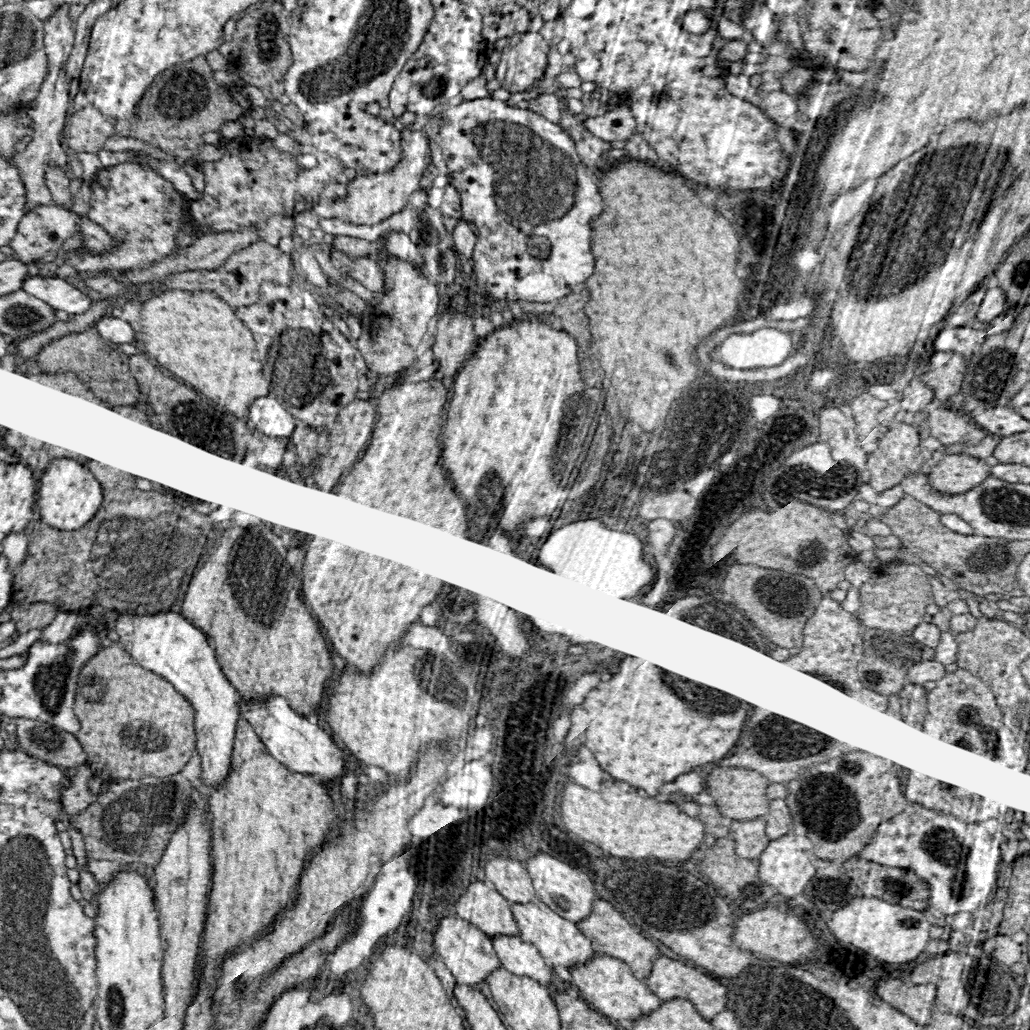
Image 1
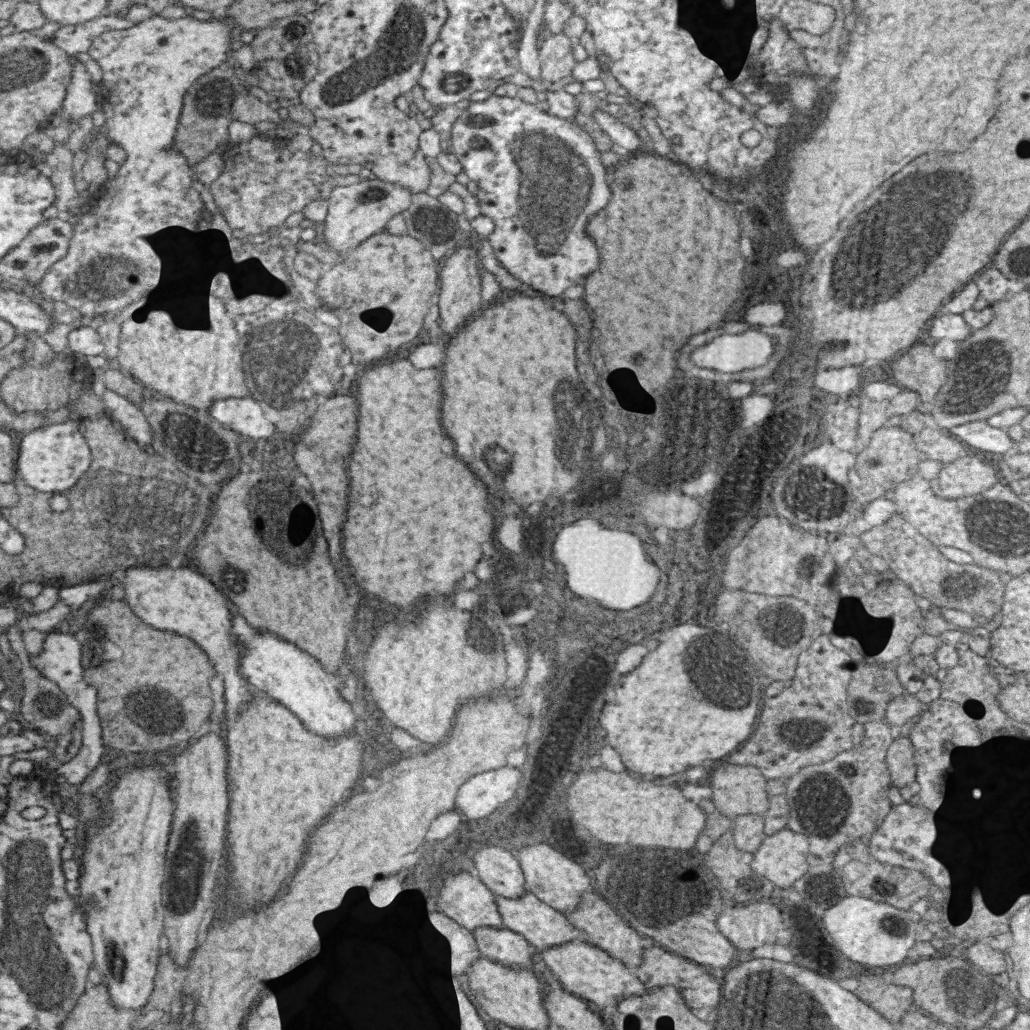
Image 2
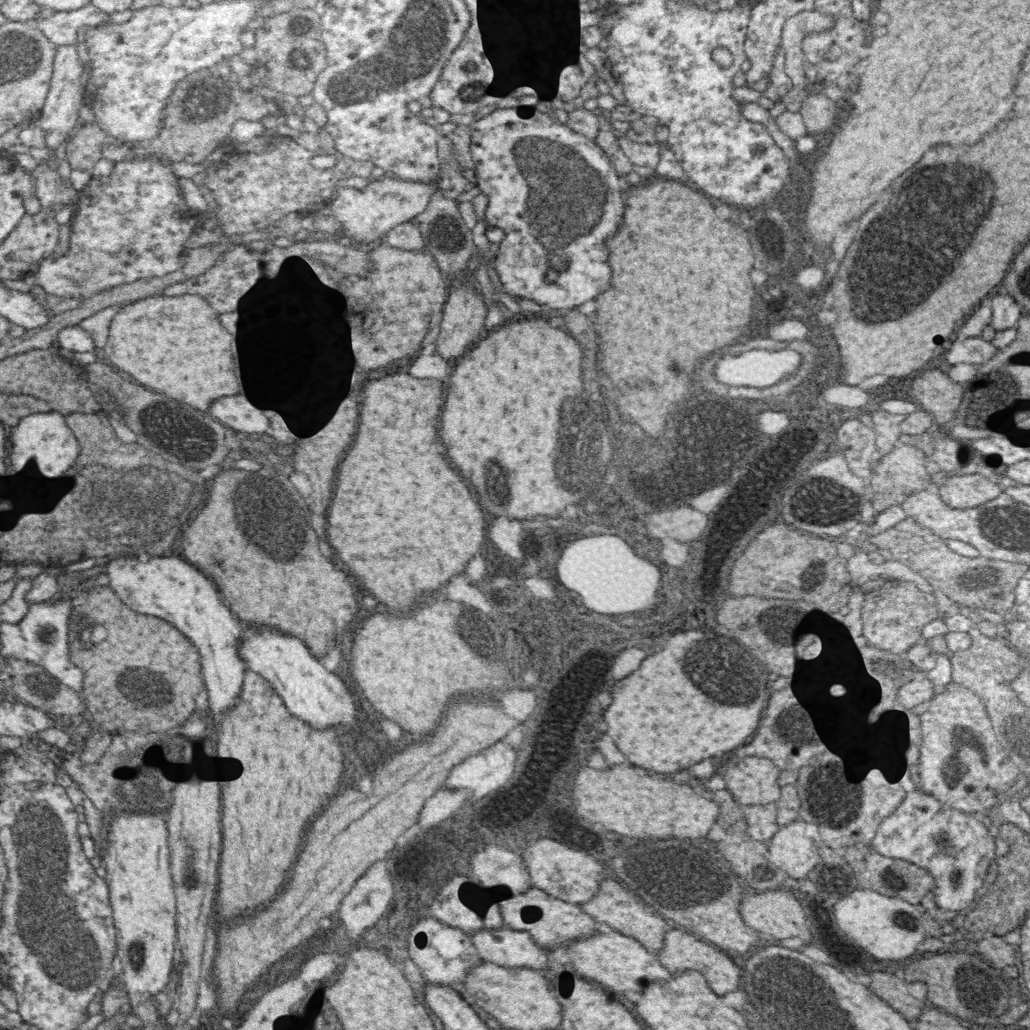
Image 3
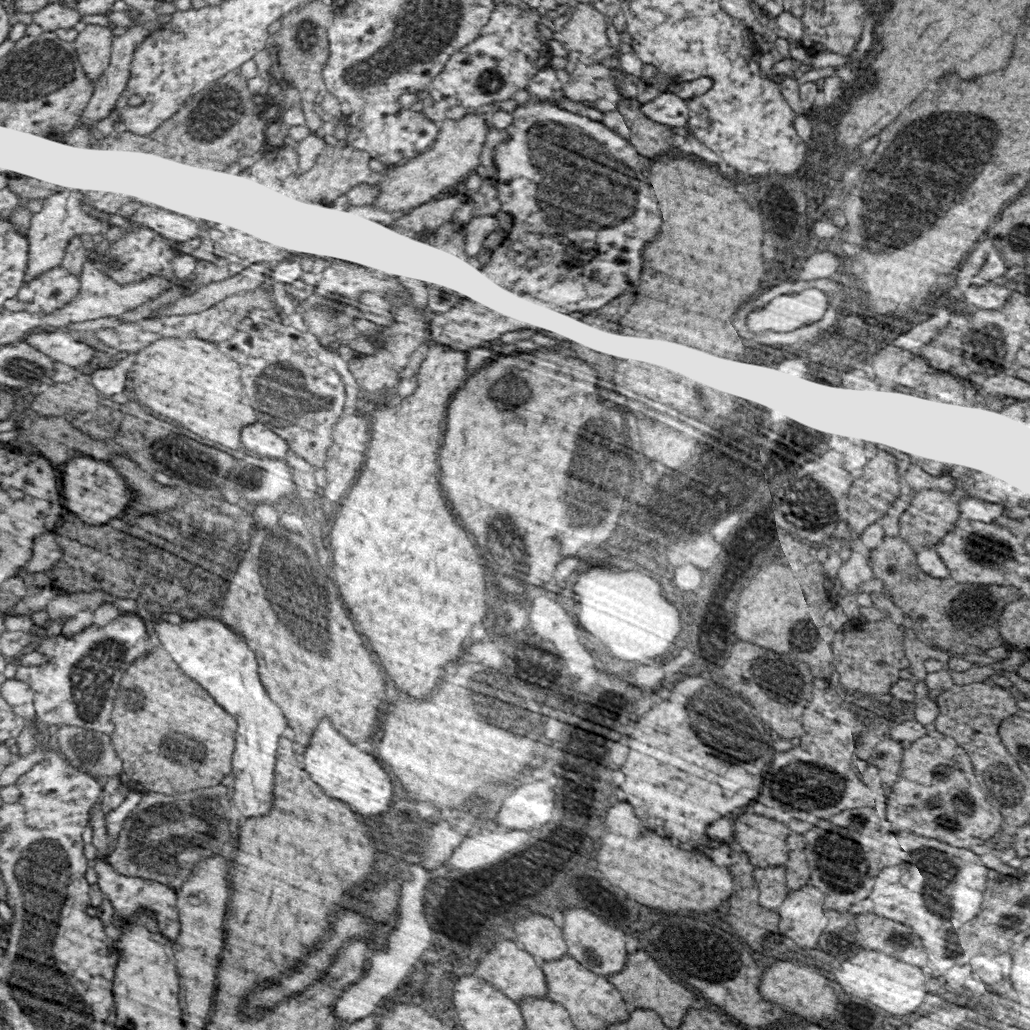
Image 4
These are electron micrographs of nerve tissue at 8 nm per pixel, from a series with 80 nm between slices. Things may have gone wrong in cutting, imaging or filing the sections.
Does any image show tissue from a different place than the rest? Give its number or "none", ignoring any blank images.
none

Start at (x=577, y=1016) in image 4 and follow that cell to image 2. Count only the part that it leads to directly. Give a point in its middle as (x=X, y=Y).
(x=545, y=927)

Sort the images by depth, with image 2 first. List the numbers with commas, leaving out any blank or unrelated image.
2, 3, 1, 4

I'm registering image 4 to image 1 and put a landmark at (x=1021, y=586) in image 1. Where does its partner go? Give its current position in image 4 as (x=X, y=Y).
(x=993, y=642)

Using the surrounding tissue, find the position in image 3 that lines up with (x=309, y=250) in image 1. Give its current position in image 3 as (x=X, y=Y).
(x=310, y=251)

